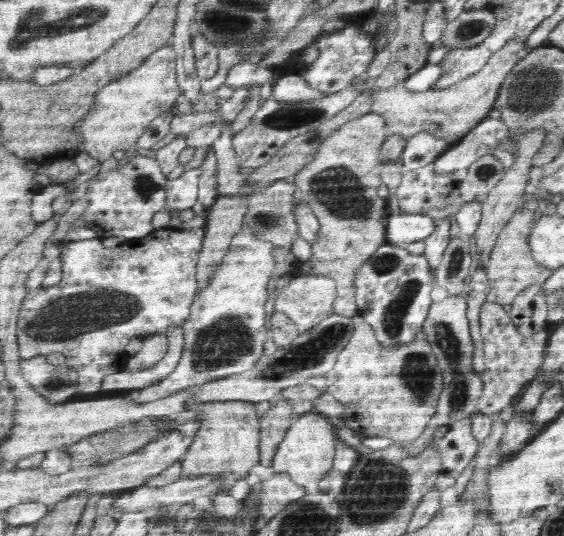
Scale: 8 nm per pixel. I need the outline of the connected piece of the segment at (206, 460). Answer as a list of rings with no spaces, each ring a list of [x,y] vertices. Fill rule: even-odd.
[[[187,400],[185,410],[191,410],[197,414],[197,422],[201,422],[199,432],[195,434],[193,444],[189,446],[185,458],[181,460],[183,466],[183,478],[193,478],[195,476],[219,476],[223,492],[227,492],[233,482],[245,478],[249,470],[259,462],[259,434],[261,434],[261,424],[259,424],[259,414],[255,412],[255,404],[251,402],[197,402],[197,400]]]

